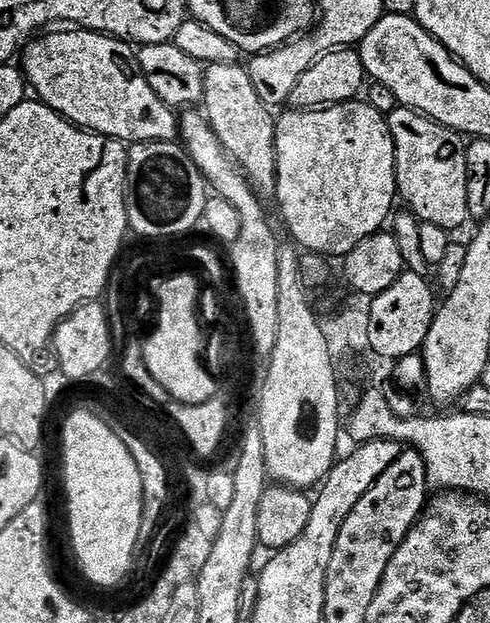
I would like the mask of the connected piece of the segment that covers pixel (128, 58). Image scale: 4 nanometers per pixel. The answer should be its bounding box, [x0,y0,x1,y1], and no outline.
[21,27,180,141]

